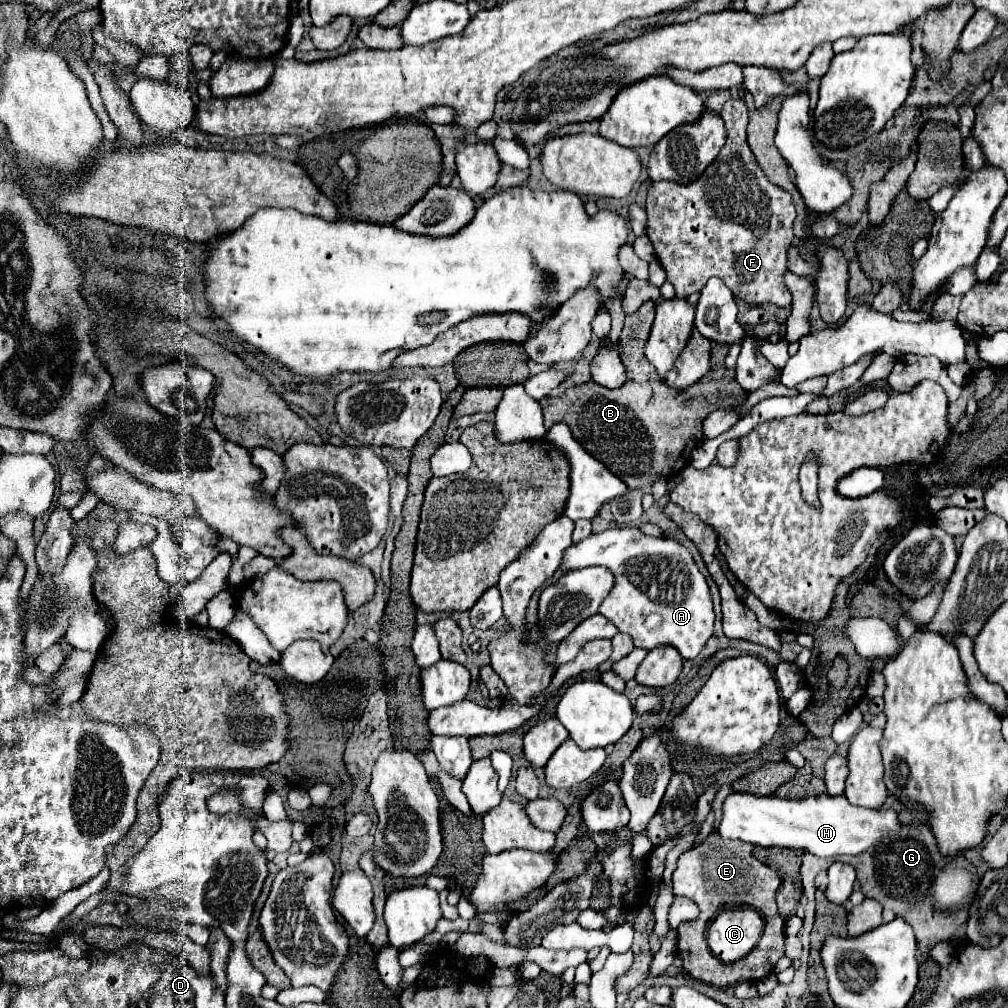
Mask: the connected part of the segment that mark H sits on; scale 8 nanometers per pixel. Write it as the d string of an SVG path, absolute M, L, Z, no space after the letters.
M732 793L724 801L724 817L718 827L722 839L740 839L760 847L788 847L802 849L816 857L860 855L876 845L882 837L900 831L898 815L892 809L864 809L850 805L844 795L832 797L828 793L806 799L756 797L748 793Z

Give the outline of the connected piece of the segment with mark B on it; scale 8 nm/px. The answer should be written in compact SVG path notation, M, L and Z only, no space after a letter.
M646 301L636 313L626 317L620 355L628 371L628 381L620 389L606 389L596 383L578 385L566 389L560 397L540 399L544 411L544 425L564 421L570 425L576 439L598 461L602 461L614 475L624 479L628 489L650 493L650 487L658 479L668 479L686 467L686 449L690 451L702 439L704 419L716 409L738 409L746 401L746 391L736 383L734 371L718 365L710 369L698 383L678 391L656 377L656 369L644 355L656 305Z

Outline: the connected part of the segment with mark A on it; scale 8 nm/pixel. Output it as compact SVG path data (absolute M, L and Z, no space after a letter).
M614 527L596 535L592 533L564 553L562 569L570 571L588 565L604 565L616 575L616 587L608 595L608 601L600 605L600 615L610 619L618 631L630 635L636 647L654 649L658 645L672 645L684 661L700 655L712 637L712 595L692 553L684 545L676 539L644 535L636 527Z

